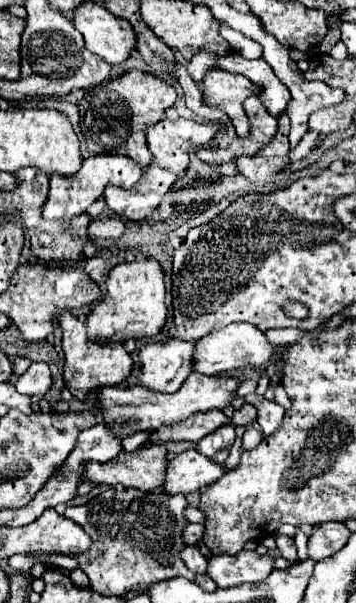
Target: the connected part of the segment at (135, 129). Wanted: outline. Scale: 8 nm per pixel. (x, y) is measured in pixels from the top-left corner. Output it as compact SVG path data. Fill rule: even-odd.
M129 71L119 79L93 87L85 93L79 101L79 117L81 117L81 131L87 141L87 149L93 155L113 153L113 155L127 155L137 161L141 167L151 165L153 155L147 147L145 131L155 123L165 119L165 109L175 103L175 89L173 85L141 73Z

